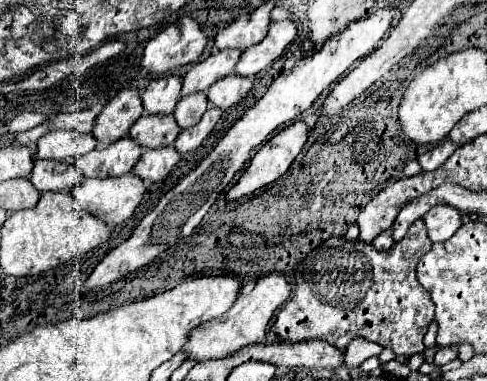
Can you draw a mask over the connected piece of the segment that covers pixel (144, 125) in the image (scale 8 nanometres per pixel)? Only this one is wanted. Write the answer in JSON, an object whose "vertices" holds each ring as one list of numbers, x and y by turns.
{"vertices":[[141,115,131,125,129,137,147,149,159,149,171,145,177,139,179,131,181,127,173,115]]}

